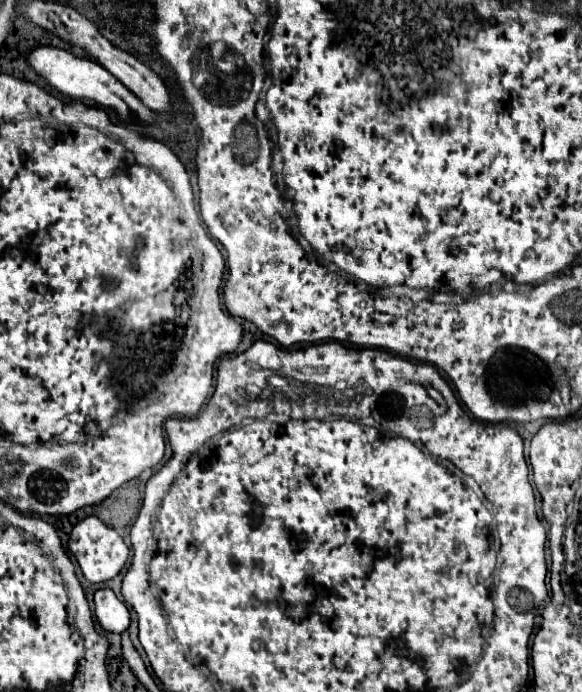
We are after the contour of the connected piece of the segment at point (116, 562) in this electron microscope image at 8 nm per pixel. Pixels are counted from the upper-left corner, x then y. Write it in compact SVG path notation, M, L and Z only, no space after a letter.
M87 516L73 528L67 546L69 546L69 552L75 556L79 568L83 572L83 578L91 584L103 584L103 582L115 578L123 570L123 566L129 558L129 548L123 542L123 538L113 528L107 528L95 516Z

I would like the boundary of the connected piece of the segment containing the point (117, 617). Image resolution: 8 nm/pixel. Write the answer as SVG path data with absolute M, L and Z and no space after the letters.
M99 588L95 592L95 618L111 634L123 634L129 628L129 610L111 588Z

